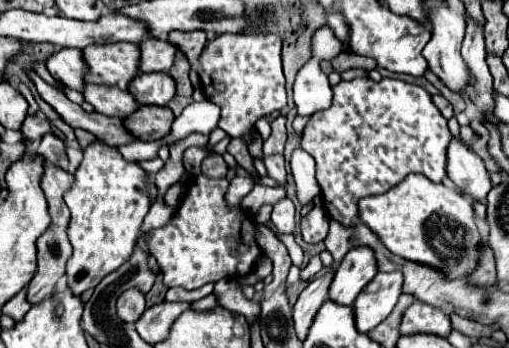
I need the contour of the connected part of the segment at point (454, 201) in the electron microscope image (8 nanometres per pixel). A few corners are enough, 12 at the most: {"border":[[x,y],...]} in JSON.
{"border":[[408,175],[358,217],[398,257],[450,279],[480,233],[458,191]]}

